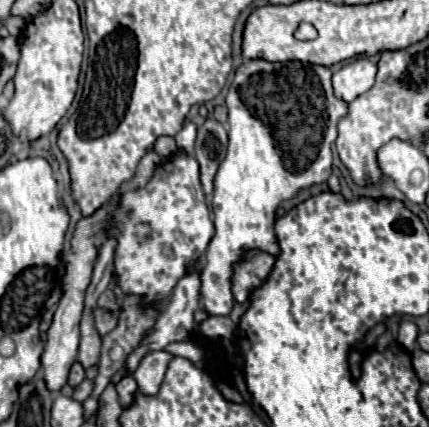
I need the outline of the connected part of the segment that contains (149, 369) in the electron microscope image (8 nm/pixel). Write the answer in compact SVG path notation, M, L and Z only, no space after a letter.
M156 350L156 352L148 352L142 360L140 360L140 366L136 368L134 372L134 378L138 382L138 388L148 394L148 396L154 396L160 388L160 382L164 378L164 372L170 364L174 356L166 350Z

